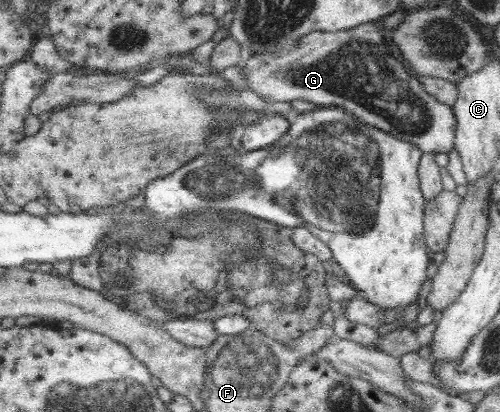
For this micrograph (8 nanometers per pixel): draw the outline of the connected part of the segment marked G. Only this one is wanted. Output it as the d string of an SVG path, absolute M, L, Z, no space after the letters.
M363 23L361 25L352 27L350 30L343 31L312 31L311 35L305 35L300 39L300 44L297 47L290 47L290 49L280 49L280 51L267 51L264 53L249 53L245 54L244 60L241 63L243 68L243 77L245 77L245 83L247 83L247 89L255 91L261 98L269 99L273 102L291 102L293 100L302 100L307 103L315 103L317 107L320 105L337 105L343 107L347 113L352 114L357 120L363 124L367 124L373 128L385 131L388 135L398 138L403 142L413 144L421 153L444 153L454 150L454 131L456 130L455 117L451 109L430 97L419 85L417 79L411 75L407 75L407 71L403 69L403 65L391 57L385 41L383 41L383 35L381 31L377 29L378 23Z

